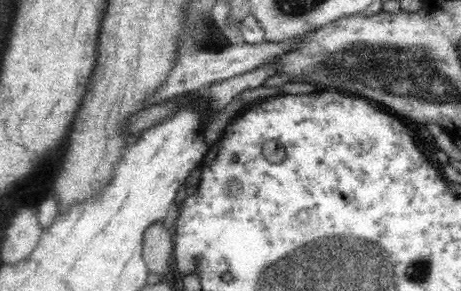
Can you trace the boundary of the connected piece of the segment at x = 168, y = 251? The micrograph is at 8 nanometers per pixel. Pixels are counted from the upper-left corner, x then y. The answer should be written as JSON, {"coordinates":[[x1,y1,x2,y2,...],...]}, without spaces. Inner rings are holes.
{"coordinates":[[163,220,152,224,143,236,143,259,148,272,166,273,173,253,173,230,164,227]]}

